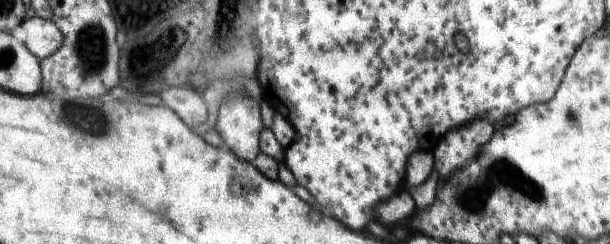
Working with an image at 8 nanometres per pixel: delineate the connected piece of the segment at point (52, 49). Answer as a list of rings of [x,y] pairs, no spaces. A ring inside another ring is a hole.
[[[30,17],[23,27],[27,32],[25,43],[41,60],[56,55],[64,47],[64,33],[53,19]]]

